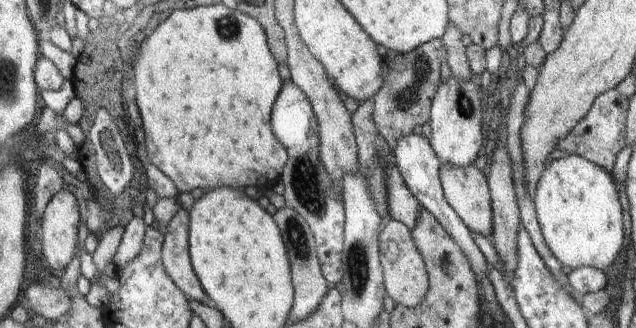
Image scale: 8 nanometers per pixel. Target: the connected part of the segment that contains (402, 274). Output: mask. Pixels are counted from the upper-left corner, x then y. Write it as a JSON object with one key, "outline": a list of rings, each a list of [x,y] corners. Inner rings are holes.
{"outline":[[[389,218],[383,223],[378,235],[379,256],[384,274],[385,290],[397,305],[403,305],[412,309],[423,300],[423,297],[429,290],[426,264],[415,246],[412,231],[402,222]]]}

